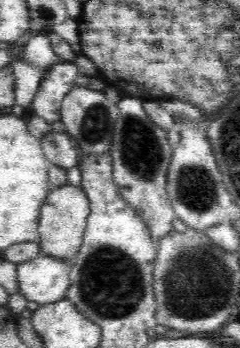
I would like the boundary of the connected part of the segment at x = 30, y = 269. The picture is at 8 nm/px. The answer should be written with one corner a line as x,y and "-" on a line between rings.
40,254
16,270
19,293
28,301
45,305
66,297
70,285
67,261

